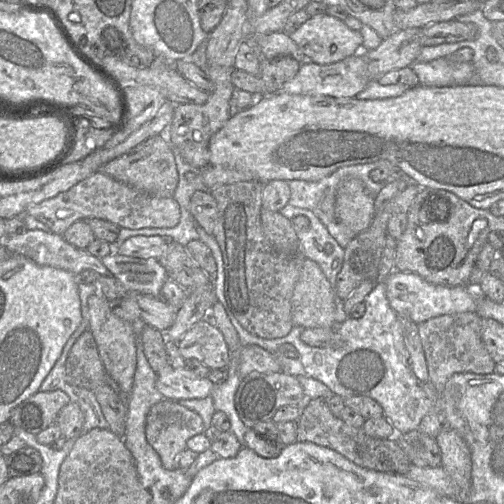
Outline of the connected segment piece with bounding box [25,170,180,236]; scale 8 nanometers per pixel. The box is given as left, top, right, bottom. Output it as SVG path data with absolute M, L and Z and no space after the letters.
M98 170L69 190L29 207L25 214L62 236L72 224L83 219L100 219L128 229L172 228L179 222L180 209L172 197L157 197L139 191Z

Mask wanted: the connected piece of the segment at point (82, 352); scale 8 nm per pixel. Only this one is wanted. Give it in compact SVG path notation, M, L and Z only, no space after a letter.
M90 330L85 331L71 348L66 359L65 376L68 383L92 392L105 384L118 389L105 370Z

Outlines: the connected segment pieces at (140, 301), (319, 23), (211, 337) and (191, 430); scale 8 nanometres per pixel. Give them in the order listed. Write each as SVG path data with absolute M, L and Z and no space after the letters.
M131 292L123 299L135 299L140 308L140 319L161 332L166 332L174 323L178 309L167 304L160 297Z
M327 13L310 17L289 36L307 61L316 64L332 64L362 51L361 32Z
M208 318L195 323L177 343L185 360L196 359L209 369L227 368L229 349L221 331Z
M174 400L154 404L146 418L146 439L168 470L179 468L179 454L187 448L188 439L203 432L200 415Z

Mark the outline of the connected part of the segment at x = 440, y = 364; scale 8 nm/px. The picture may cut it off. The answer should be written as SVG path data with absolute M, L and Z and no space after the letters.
M476 312L440 315L418 324L418 332L425 352L429 383L441 394L447 381L455 373L491 374L496 362L481 339L482 317Z

